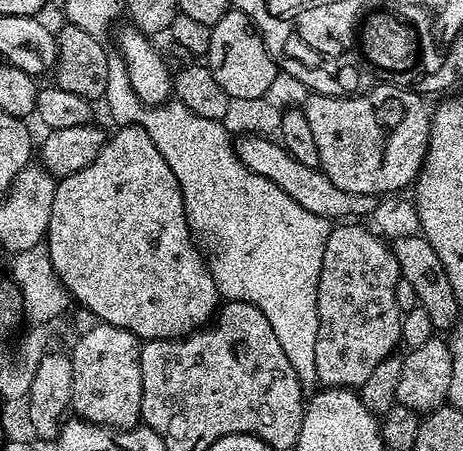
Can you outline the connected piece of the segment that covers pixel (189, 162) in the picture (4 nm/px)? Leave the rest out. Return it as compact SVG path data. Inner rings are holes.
M119 55L110 56L107 63L107 91L103 105L109 108L114 126L141 125L143 131L151 135L151 143L159 147L159 155L167 159L167 167L171 167L171 175L175 175L179 183L185 204L185 220L200 244L213 252L213 258L210 256L207 264L217 284L218 294L225 301L246 301L259 307L267 323L271 323L271 331L275 331L275 339L279 339L283 355L291 359L291 367L295 367L302 390L316 390L319 385L315 371L315 339L319 339L317 288L331 221L307 211L271 179L249 170L237 157L234 138L222 122L203 119L203 115L187 111L187 107L176 99L169 99L160 105L145 105L132 89L124 60Z

